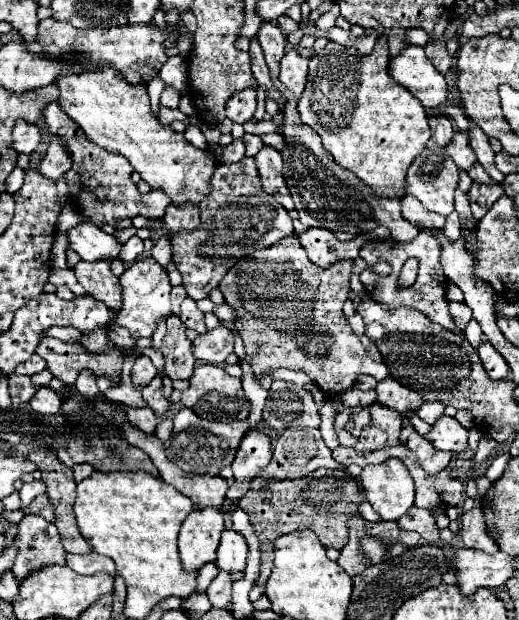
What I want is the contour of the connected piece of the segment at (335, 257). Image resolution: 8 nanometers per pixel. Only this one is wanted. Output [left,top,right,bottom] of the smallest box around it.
[298,229,360,267]

